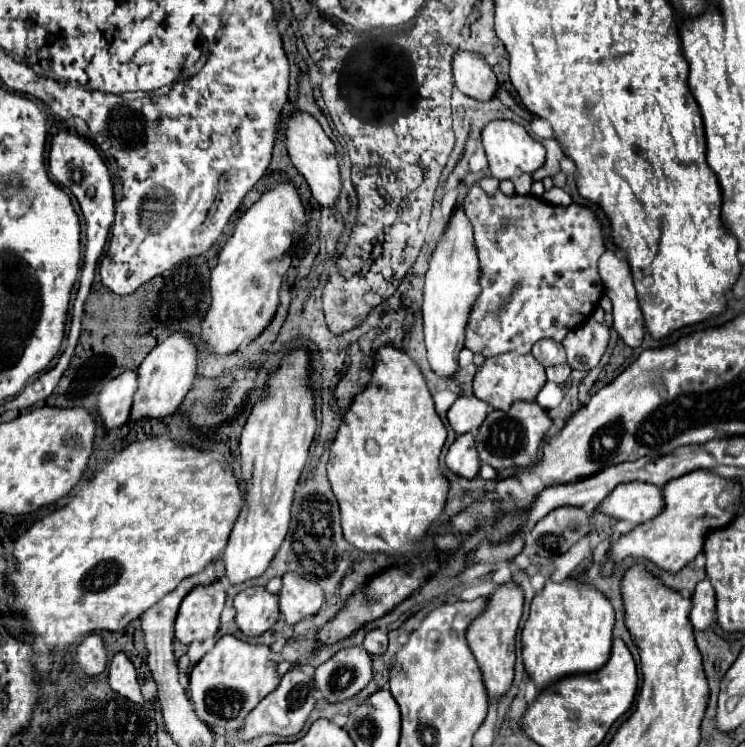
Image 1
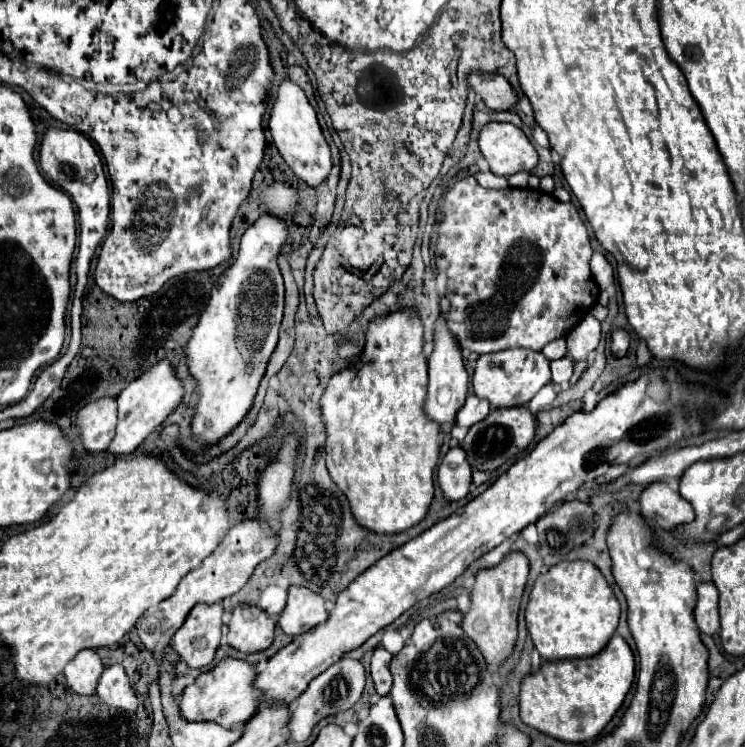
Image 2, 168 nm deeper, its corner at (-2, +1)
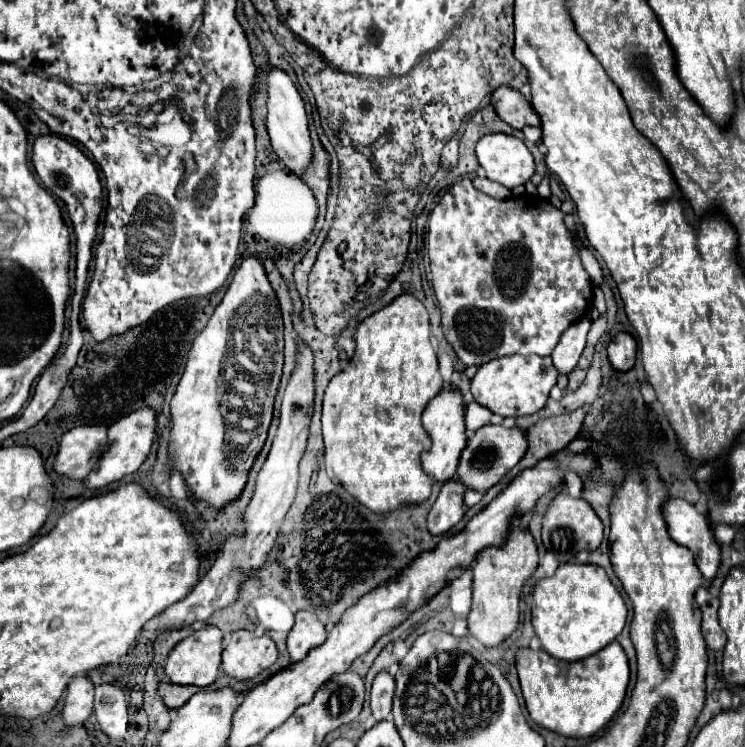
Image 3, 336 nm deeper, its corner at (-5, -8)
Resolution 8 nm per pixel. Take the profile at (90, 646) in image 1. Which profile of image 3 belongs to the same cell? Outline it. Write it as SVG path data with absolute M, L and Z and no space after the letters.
M86 675L74 677L66 689L66 701L62 709L62 721L66 727L80 725L92 715L94 685Z

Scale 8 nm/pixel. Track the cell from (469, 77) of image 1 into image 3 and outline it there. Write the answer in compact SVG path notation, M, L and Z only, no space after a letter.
M498 87L492 95L492 103L498 117L514 129L522 129L526 125L540 125L540 117L534 113L534 107L518 89Z

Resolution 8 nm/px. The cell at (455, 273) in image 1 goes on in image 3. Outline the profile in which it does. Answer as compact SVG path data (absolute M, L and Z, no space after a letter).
M456 389L438 393L426 407L422 415L424 429L432 437L432 447L422 455L422 469L434 477L438 483L446 483L456 475L460 453L466 447L466 427L464 427L464 401Z

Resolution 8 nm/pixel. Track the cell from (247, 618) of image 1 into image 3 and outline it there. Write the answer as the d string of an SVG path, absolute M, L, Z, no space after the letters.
M234 631L222 653L222 671L236 681L250 681L278 659L276 643L268 637L256 637L252 631Z

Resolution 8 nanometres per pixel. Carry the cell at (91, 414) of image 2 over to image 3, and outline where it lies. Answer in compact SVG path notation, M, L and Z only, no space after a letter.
M82 425L70 429L62 441L54 459L54 471L68 479L84 479L100 453L108 447L108 427L104 425Z

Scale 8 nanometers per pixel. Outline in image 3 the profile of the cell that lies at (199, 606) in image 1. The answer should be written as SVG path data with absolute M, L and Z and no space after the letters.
M202 627L194 631L190 637L180 641L168 655L164 663L164 679L174 685L196 685L208 687L216 681L220 671L220 655L222 655L222 631L218 627Z

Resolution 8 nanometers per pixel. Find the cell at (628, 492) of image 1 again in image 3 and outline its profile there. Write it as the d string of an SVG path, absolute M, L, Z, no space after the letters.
M670 499L664 505L664 517L670 537L694 553L698 569L706 583L710 583L718 573L720 545L714 539L708 519L684 499Z

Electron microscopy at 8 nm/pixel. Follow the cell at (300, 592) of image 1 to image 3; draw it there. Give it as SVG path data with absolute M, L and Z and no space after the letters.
M308 611L296 613L296 623L288 635L288 653L290 661L298 663L302 661L310 649L322 645L326 641L326 629L318 621L318 617L312 617Z

